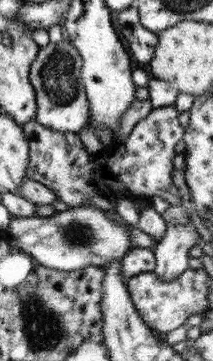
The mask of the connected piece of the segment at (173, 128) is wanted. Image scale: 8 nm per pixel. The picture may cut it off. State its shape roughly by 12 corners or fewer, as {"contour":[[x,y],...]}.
{"contour":[[153,108],[96,156],[78,133],[29,120],[26,177],[73,208],[163,197],[185,129]]}

